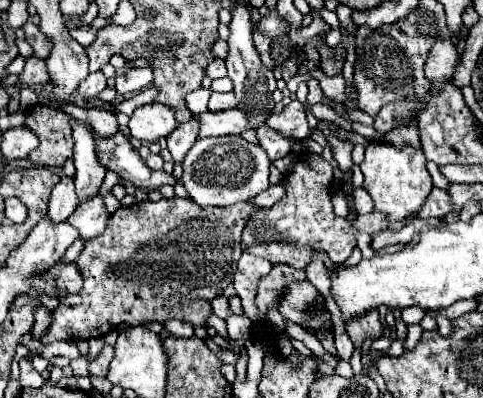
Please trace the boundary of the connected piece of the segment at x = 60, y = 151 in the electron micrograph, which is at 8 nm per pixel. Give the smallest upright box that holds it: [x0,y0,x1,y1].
[25,106,73,168]

